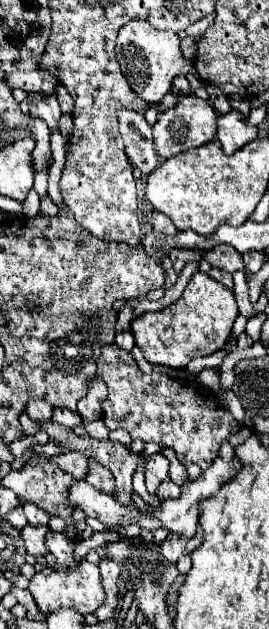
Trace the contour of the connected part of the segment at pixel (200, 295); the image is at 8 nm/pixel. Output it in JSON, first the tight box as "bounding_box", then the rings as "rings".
{"bounding_box":[132,272,238,368],"rings":[[[196,272],[182,298],[162,312],[146,312],[132,320],[132,334],[136,338],[136,346],[144,352],[144,358],[150,364],[164,364],[170,368],[184,368],[192,358],[208,356],[224,348],[226,338],[232,330],[232,324],[238,316],[238,306],[232,290],[212,280],[204,272]]]}

